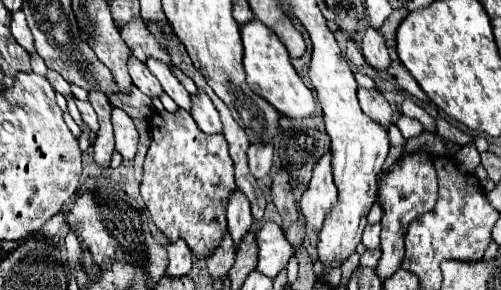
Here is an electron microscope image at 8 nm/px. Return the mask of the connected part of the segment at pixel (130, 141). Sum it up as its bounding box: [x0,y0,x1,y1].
[112,108,138,160]

